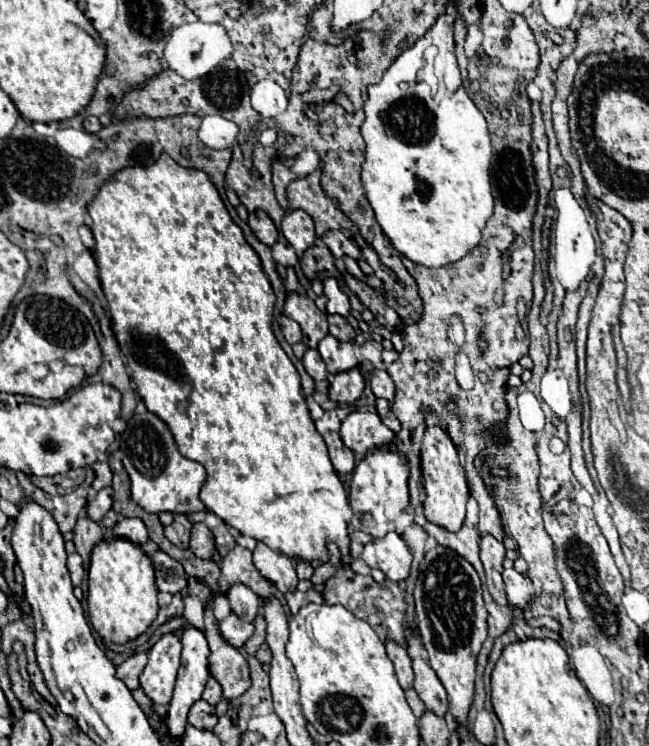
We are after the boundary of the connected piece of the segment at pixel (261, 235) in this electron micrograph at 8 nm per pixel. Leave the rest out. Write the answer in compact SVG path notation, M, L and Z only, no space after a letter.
M257 210L257 212L249 214L247 222L249 222L249 228L253 230L253 234L257 236L259 242L263 242L265 246L273 246L277 242L279 232L277 232L273 220L263 210Z

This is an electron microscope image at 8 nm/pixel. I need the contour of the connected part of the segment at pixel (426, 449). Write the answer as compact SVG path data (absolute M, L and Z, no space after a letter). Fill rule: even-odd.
M429 426L425 430L423 446L421 446L421 468L423 468L423 486L427 492L427 498L423 502L427 520L451 532L457 532L465 520L465 502L467 502L469 488L467 488L465 470L459 462L459 452L451 442L449 434L441 426Z

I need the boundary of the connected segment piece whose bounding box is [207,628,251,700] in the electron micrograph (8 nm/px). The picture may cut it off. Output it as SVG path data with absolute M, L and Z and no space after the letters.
M207 628L207 640L211 648L211 656L209 656L211 676L223 686L225 700L239 698L251 686L247 660L237 648L221 640L217 628Z

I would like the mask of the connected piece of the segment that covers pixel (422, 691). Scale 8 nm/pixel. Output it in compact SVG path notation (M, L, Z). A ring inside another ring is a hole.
M409 630L407 634L407 650L413 658L413 672L415 672L415 692L423 700L425 708L437 716L445 716L449 712L449 700L445 694L443 684L439 682L437 674L425 660L425 650L421 646L421 640L415 638Z

